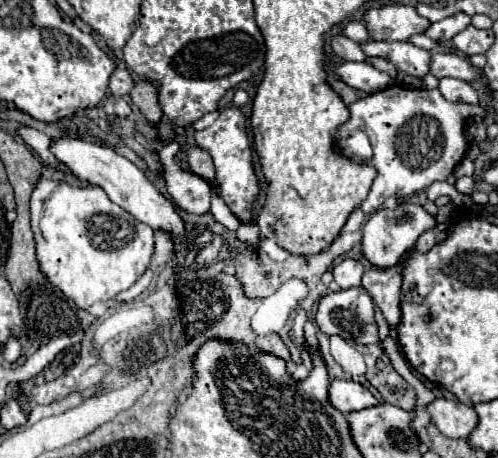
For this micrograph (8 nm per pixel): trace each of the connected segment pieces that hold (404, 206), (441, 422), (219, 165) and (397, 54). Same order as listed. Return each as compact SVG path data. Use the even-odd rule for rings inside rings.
M402 202L394 210L376 210L362 228L362 254L378 268L392 268L404 252L408 252L420 234L434 228L436 220L420 204Z
M438 398L426 406L426 410L430 412L436 428L448 438L468 438L472 428L478 424L476 410L454 400Z
M236 106L224 108L212 126L194 134L194 140L196 140L196 146L202 148L204 152L208 152L210 158L214 160L214 168L216 168L214 184L216 184L216 188L220 188L220 198L226 202L226 206L232 210L232 214L240 222L244 222L244 224L252 222L256 198L260 194L260 184L258 184L258 176L254 172L252 142L250 142L250 134L248 134L246 116L242 114L242 110Z
M368 42L362 44L362 50L368 56L384 58L392 62L398 70L420 78L428 74L428 64L432 62L432 52L410 42Z

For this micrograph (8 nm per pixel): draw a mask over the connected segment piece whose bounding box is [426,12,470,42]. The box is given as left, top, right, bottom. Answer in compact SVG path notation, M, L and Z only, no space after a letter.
M460 12L460 14L456 14L456 16L450 16L450 18L444 18L444 20L440 20L440 22L434 22L434 24L426 30L426 34L428 34L432 40L442 42L442 40L454 38L458 32L462 32L462 30L468 28L468 26L470 26L470 16L464 14L464 12Z

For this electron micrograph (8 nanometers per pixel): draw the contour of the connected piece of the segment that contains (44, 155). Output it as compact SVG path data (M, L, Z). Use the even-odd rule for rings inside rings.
M20 128L18 134L22 136L22 140L40 156L42 162L46 162L48 166L64 172L64 174L72 174L68 172L68 168L64 168L64 164L60 164L60 160L56 160L56 156L50 154L50 146L52 146L52 138L46 136L44 132L38 132L34 128Z

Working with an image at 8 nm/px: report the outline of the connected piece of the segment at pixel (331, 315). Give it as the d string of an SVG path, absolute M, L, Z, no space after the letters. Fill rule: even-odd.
M360 286L360 288L350 288L350 290L340 290L340 292L332 292L326 294L324 298L320 298L318 310L316 310L316 324L320 328L320 332L332 336L340 336L346 342L356 342L356 344L376 344L378 338L378 328L374 322L374 304L372 298L368 296L368 292Z

